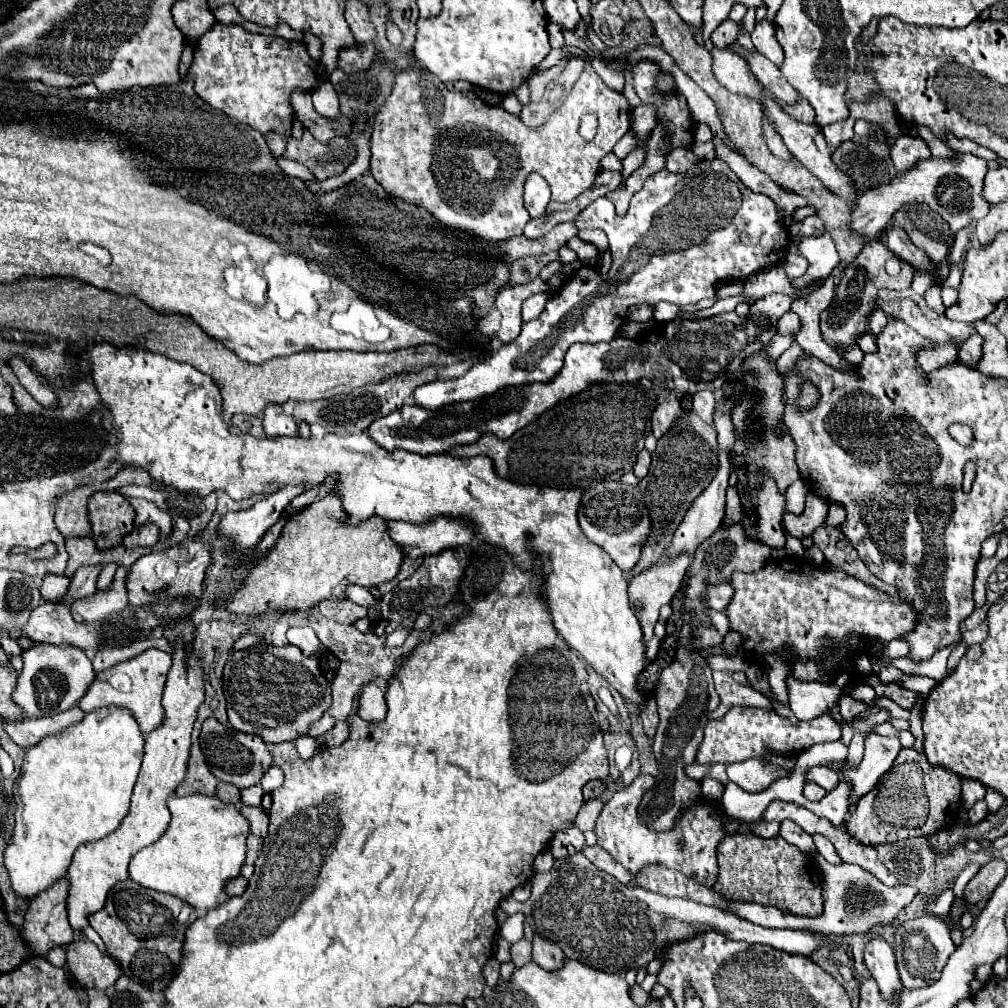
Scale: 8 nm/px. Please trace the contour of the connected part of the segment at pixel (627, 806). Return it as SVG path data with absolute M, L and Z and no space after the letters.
M637 775L637 779L623 791L615 793L603 807L597 825L595 825L595 835L597 835L597 845L603 847L615 861L619 861L631 875L637 871L649 867L649 865L665 865L667 869L679 871L685 877L705 885L713 887L717 881L717 847L723 837L729 837L731 833L739 833L741 821L735 821L725 815L725 811L717 805L719 801L709 801L705 797L697 797L691 803L691 809L685 809L683 817L675 823L675 829L671 831L651 831L647 829L639 817L637 817L637 807L647 793L647 789L655 787L655 777L651 775Z

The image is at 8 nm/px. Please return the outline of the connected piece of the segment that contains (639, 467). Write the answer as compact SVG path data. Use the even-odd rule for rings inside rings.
M641 451L639 457L637 457L637 463L635 463L635 467L633 467L633 473L641 479L641 477L647 475L649 465L651 465L651 455L649 455L649 451Z

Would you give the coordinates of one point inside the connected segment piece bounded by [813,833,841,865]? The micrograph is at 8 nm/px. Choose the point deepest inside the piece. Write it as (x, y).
(824, 846)

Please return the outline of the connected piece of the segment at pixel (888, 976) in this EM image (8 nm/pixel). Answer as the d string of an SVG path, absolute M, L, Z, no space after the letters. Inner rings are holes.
M877 935L871 937L871 941L865 947L865 965L875 979L879 993L885 1001L899 1001L899 993L903 991L903 983L897 971L895 955L889 943L879 939Z

